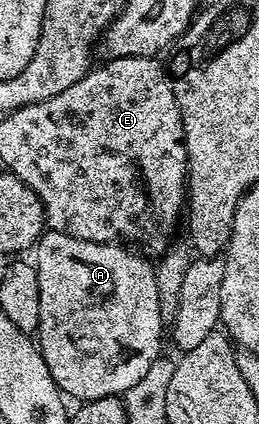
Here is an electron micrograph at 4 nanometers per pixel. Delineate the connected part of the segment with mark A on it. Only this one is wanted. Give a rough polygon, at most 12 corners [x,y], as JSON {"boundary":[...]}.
{"boundary":[[44,230],[37,346],[64,396],[160,358],[156,268]]}

